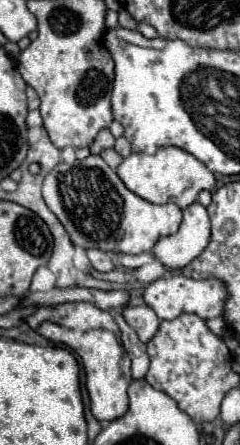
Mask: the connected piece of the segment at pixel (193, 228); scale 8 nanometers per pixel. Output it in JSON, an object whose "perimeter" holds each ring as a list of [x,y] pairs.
{"perimeter":[[[194,202],[184,210],[184,220],[178,232],[160,238],[154,244],[152,254],[168,270],[182,270],[204,252],[208,242],[210,242],[210,220],[206,208]]]}

